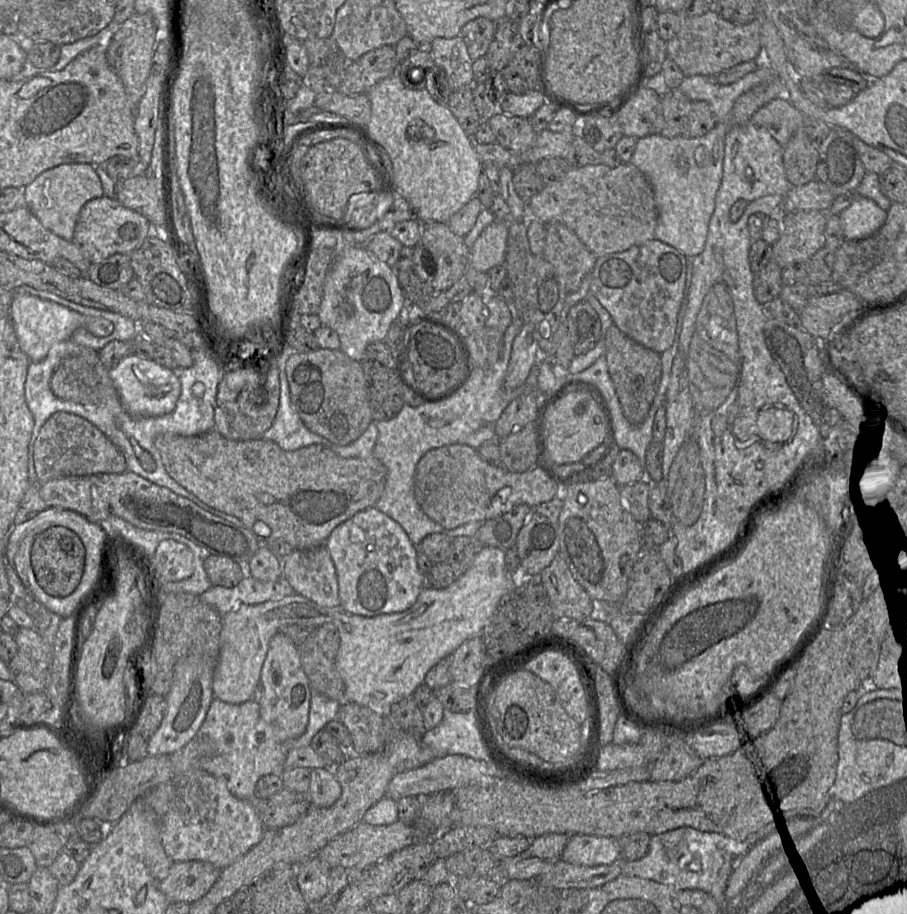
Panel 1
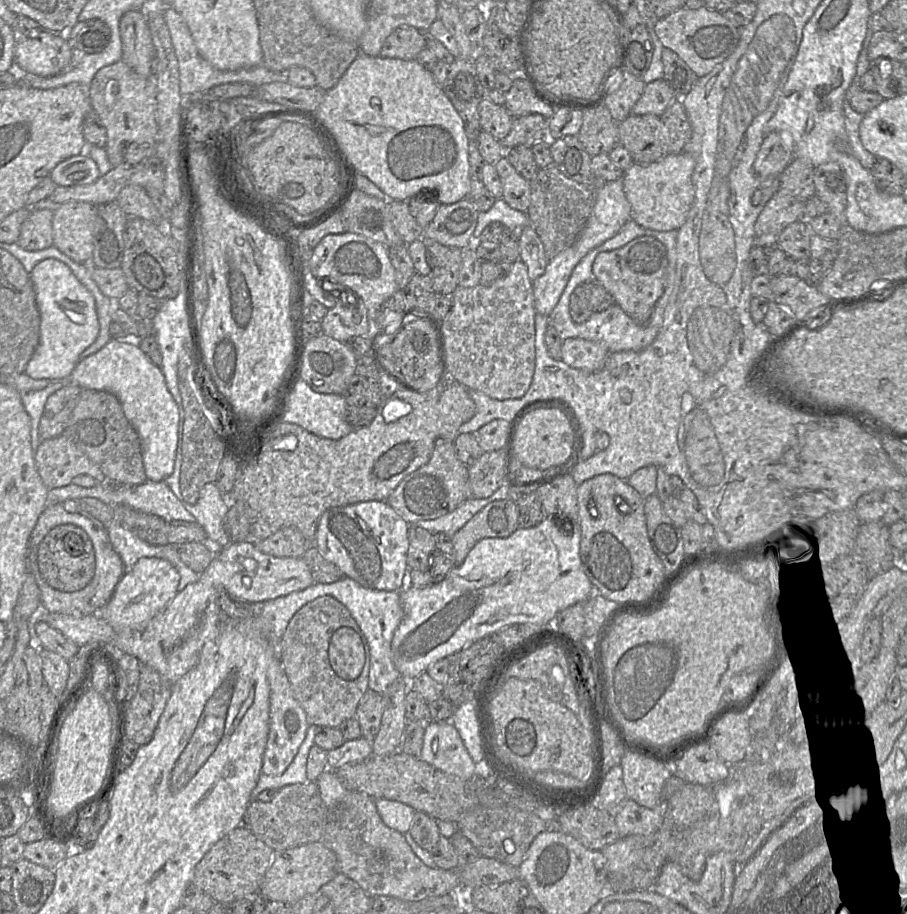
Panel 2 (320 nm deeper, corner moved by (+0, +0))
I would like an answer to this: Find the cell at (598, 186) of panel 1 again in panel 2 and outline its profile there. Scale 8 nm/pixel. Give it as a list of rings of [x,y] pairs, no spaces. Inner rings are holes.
[[[503,155],[494,164],[503,186],[503,199],[515,210],[527,212],[530,205],[530,181],[522,177]]]

